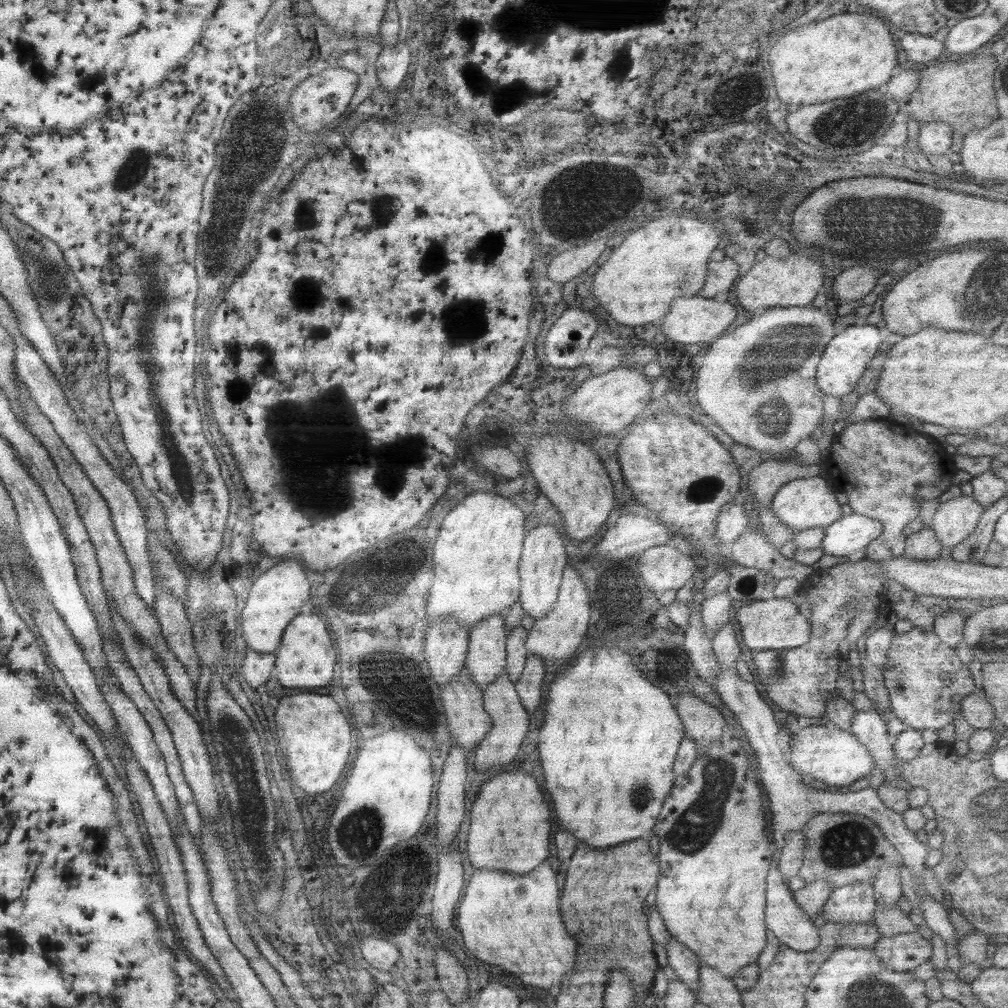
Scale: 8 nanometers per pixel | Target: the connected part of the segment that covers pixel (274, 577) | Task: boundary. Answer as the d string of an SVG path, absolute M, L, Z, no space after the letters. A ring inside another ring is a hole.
M285 560L271 566L250 586L241 612L238 614L237 632L243 637L246 649L255 652L273 652L279 646L281 632L299 612L303 602L309 598L309 582L297 562Z

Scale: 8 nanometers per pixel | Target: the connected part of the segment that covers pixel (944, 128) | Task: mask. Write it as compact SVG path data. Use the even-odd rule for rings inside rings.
M943 122L918 125L917 148L923 154L945 155L950 153L951 129Z

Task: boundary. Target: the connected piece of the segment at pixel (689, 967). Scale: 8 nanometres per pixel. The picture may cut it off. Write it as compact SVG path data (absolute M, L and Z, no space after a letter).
M667 936L664 949L666 950L667 965L673 970L677 979L696 993L697 969L699 961L693 952L683 947L675 938Z

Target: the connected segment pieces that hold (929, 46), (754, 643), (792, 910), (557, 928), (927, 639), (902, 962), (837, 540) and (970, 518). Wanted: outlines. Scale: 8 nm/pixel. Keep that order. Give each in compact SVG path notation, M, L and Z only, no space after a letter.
M905 33L899 37L899 51L903 51L905 58L920 65L931 64L945 54L944 46L939 37L922 36L922 34Z
M765 595L759 600L745 604L736 611L735 620L743 646L752 652L763 650L789 650L805 644L811 634L811 625L804 612L791 603L789 598L775 598Z
M772 858L770 863L771 870L767 872L767 880L765 880L764 893L764 926L771 934L785 946L796 950L797 952L807 952L813 950L818 944L818 929L815 924L805 915L803 910L800 910L799 905L793 899L792 892L787 886L787 881L784 880L776 870L776 860Z
M547 862L521 876L497 870L473 870L459 897L454 923L457 920L461 942L475 958L515 974L523 984L548 990L555 980L561 980L561 968L563 974L571 970L575 952L575 944L559 920L557 900L555 872Z
M911 627L905 633L896 633L891 637L891 644L885 653L881 667L883 684L888 692L889 708L897 720L901 721L903 729L939 730L954 720L960 712L960 702L964 696L975 693L975 686L966 664L961 664L954 649L939 641L933 631L923 631Z
M919 933L897 934L879 937L872 950L885 967L902 973L929 961L931 941Z
M859 514L841 516L824 528L820 542L822 554L848 556L859 548L865 548L880 532L881 524L873 518Z
M959 495L938 505L929 527L941 548L951 550L973 531L982 507L971 495Z

